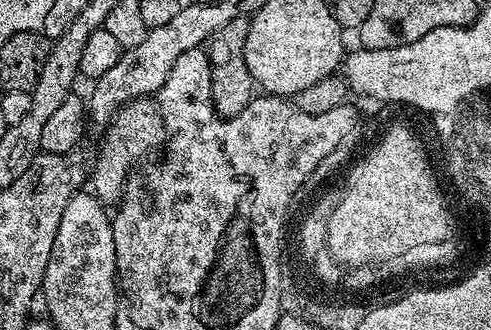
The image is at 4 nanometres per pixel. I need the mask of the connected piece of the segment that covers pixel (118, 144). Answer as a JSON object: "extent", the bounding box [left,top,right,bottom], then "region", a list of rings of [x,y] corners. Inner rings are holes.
{"extent":[91,98,166,205],"region":[[[152,98],[132,99],[126,107],[113,116],[112,123],[104,128],[101,148],[97,151],[97,160],[91,163],[91,191],[105,205],[117,205],[127,190],[125,182],[129,179],[129,170],[144,155],[160,148],[166,142],[164,121],[161,110]]]}

